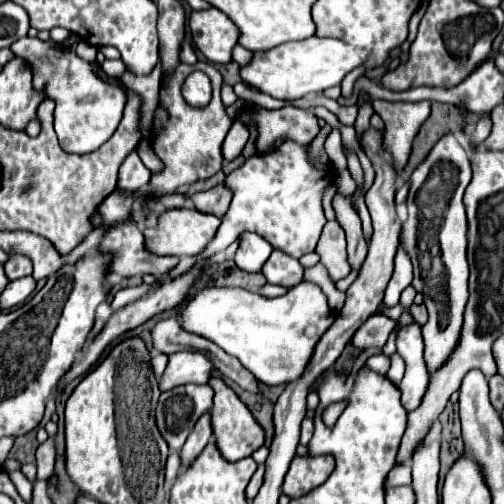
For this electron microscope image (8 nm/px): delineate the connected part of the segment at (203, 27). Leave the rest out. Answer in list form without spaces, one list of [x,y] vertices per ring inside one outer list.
[[[193,11],[189,15],[189,29],[195,47],[213,63],[229,63],[231,49],[239,41],[239,31],[233,21],[217,11]]]

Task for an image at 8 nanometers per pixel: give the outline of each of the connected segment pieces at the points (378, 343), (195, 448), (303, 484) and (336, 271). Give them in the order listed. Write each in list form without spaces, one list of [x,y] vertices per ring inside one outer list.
[[[375,313],[371,315],[363,327],[357,329],[357,333],[353,335],[353,345],[359,347],[359,349],[367,349],[367,347],[383,347],[389,333],[395,329],[397,321],[395,319],[389,319],[387,315],[383,313]]]
[[[205,413],[205,415],[197,421],[195,429],[191,431],[191,435],[187,437],[185,445],[181,447],[181,463],[183,463],[183,467],[189,467],[189,465],[195,461],[195,457],[199,457],[199,453],[201,453],[201,451],[205,449],[205,445],[209,443],[211,435],[213,435],[211,419],[209,419],[209,413]]]
[[[317,455],[317,457],[295,457],[291,461],[289,473],[285,475],[283,493],[291,499],[309,493],[311,489],[325,483],[325,479],[333,473],[335,459],[333,455]]]
[[[329,221],[317,243],[317,253],[333,281],[339,281],[351,273],[345,247],[347,243],[345,243],[345,233],[341,225],[337,225],[337,221]]]

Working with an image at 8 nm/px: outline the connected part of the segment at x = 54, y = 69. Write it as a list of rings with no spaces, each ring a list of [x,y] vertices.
[[[23,37],[19,41],[15,41],[11,45],[11,51],[17,55],[17,57],[23,57],[31,63],[31,67],[35,69],[35,73],[39,73],[39,81],[35,81],[35,89],[45,89],[45,95],[49,99],[53,99],[57,103],[55,107],[55,133],[59,137],[59,143],[63,147],[63,151],[67,153],[77,153],[77,155],[83,155],[83,153],[91,153],[95,149],[99,149],[117,129],[121,117],[123,117],[123,107],[125,107],[125,91],[121,87],[115,87],[115,85],[109,85],[109,83],[103,83],[97,75],[95,75],[95,69],[97,65],[89,65],[85,63],[83,59],[79,59],[73,51],[59,51],[59,57],[57,57],[57,63],[49,61],[49,53],[53,49],[53,41],[41,41],[41,39],[31,39],[31,37]]]

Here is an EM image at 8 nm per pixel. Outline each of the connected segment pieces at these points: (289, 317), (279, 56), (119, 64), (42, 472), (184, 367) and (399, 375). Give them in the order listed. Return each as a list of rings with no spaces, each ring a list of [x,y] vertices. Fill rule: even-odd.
[[[299,283],[297,287],[289,289],[283,297],[263,297],[259,293],[251,293],[247,289],[233,289],[233,287],[203,287],[195,295],[189,295],[181,305],[181,327],[189,333],[201,335],[213,341],[231,357],[237,357],[245,369],[249,369],[257,381],[263,385],[281,385],[301,377],[305,371],[321,333],[329,329],[335,319],[335,313],[329,309],[323,291],[313,283]]]
[[[309,37],[303,41],[289,41],[277,45],[263,53],[253,53],[251,61],[239,67],[241,81],[251,89],[267,93],[275,99],[301,99],[309,93],[323,93],[329,87],[335,87],[343,77],[363,63],[363,51],[351,49],[339,39],[319,39]]]
[[[105,61],[103,65],[103,71],[107,73],[107,75],[111,75],[111,77],[121,77],[123,73],[125,73],[125,65],[123,65],[123,61]]]
[[[49,437],[47,441],[40,444],[36,450],[37,477],[39,480],[47,479],[54,473],[56,461],[56,448],[53,438]]]
[[[193,351],[173,353],[169,355],[169,361],[159,385],[161,385],[161,391],[169,391],[173,387],[187,385],[187,383],[201,385],[201,383],[207,383],[211,371],[213,371],[213,365],[201,353],[193,353]]]
[[[393,353],[393,355],[391,355],[391,369],[389,369],[387,377],[389,377],[395,385],[399,385],[404,376],[404,371],[405,363],[403,359],[401,359],[401,355],[399,355],[399,353]]]

